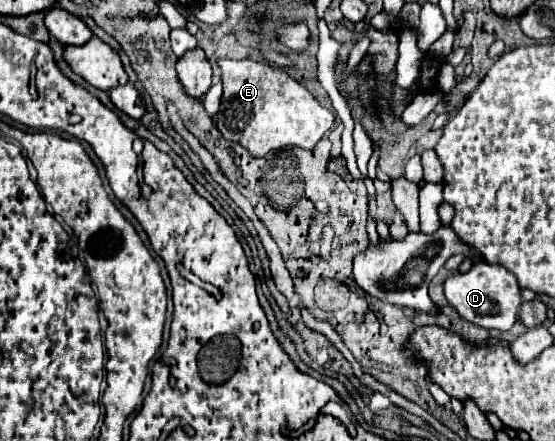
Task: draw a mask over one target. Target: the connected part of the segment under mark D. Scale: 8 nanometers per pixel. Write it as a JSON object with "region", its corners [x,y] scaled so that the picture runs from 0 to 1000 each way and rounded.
{"region":[[[868,592],[854,596],[854,605],[843,619],[814,619],[800,642],[800,669],[829,719],[872,746],[897,751],[915,751],[933,728],[933,705],[941,692],[930,624],[908,610],[905,601],[883,601]]]}

